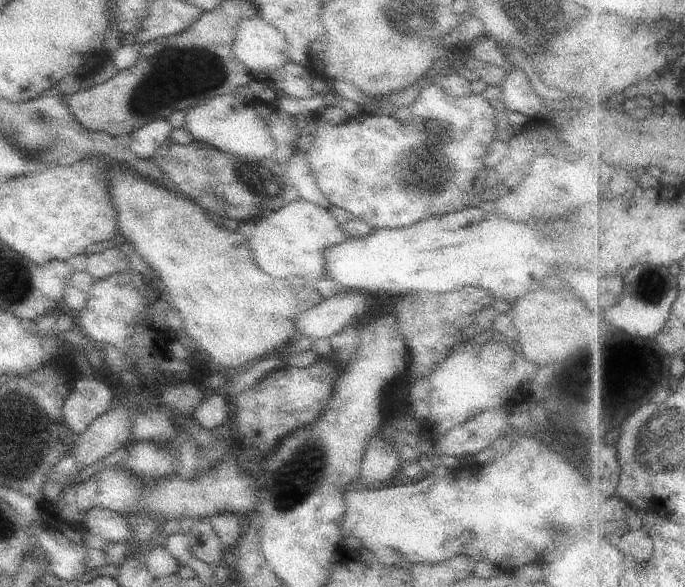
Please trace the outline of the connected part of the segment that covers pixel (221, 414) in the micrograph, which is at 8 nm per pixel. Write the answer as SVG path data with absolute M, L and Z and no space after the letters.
M213 394L205 395L205 398L198 404L194 412L193 419L200 423L200 427L212 430L226 425L230 420L230 402L232 401L227 395Z

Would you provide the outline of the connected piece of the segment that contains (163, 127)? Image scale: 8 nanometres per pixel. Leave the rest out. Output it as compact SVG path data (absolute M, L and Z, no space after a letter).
M166 119L154 120L134 130L128 136L126 145L135 156L148 160L168 138L171 138L172 130L173 127Z

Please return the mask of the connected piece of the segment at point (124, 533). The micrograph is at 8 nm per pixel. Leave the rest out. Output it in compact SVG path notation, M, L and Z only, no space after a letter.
M92 508L86 516L88 530L94 530L102 538L114 542L128 542L134 536L134 530L124 515L104 508Z

